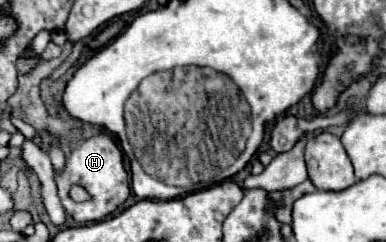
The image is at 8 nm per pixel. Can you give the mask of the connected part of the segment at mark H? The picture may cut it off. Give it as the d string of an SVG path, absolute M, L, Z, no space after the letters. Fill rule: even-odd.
M99 133L93 135L81 143L77 143L71 153L65 157L65 169L55 173L55 183L57 183L57 191L59 191L59 199L61 205L65 209L65 213L69 213L77 223L89 223L89 221L101 221L107 215L111 215L119 205L123 205L127 201L127 197L131 195L129 189L129 175L123 167L123 153L119 151L117 143L113 141L113 137L109 133ZM71 185L83 185L89 193L91 193L91 201L85 203L75 203L69 197L69 189Z

